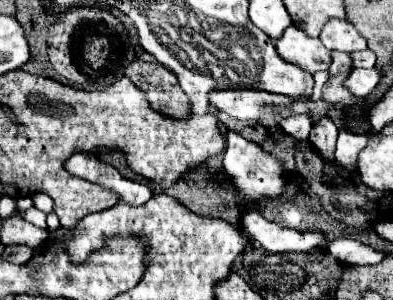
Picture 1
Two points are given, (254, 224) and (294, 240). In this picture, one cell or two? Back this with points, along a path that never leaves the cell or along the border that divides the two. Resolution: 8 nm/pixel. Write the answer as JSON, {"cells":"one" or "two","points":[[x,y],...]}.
{"cells":"one","points":[[273,235]]}

